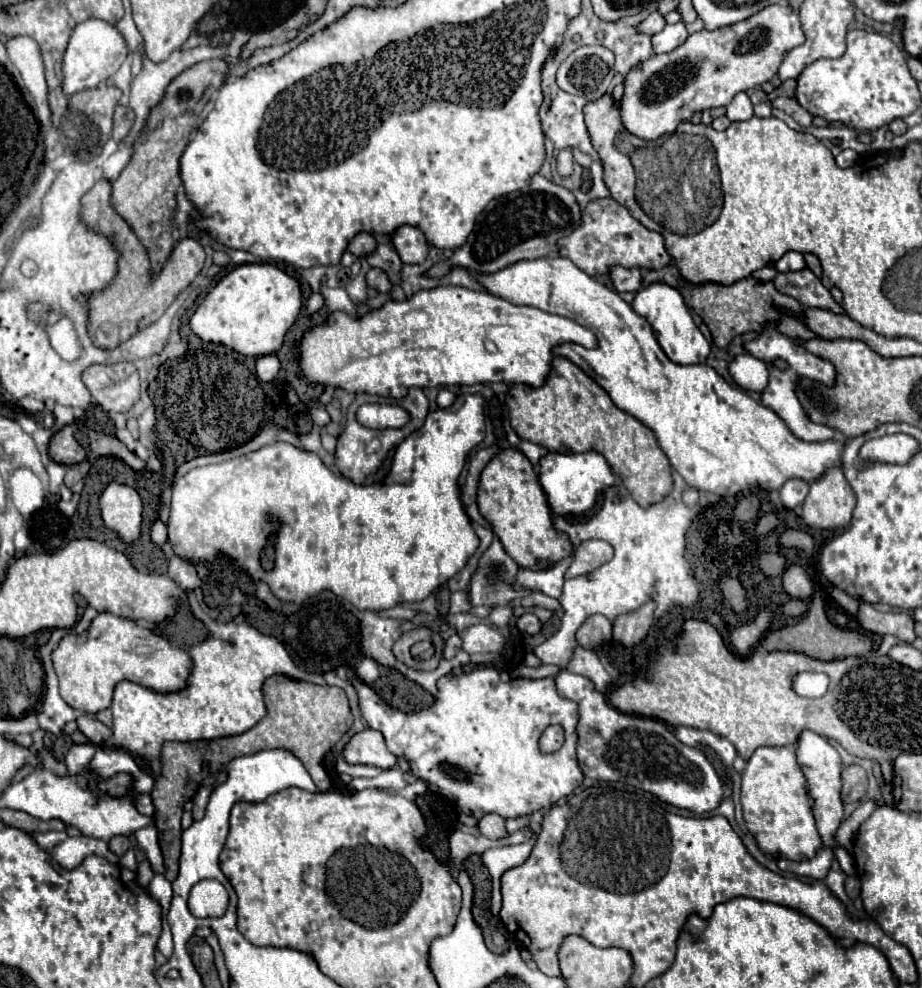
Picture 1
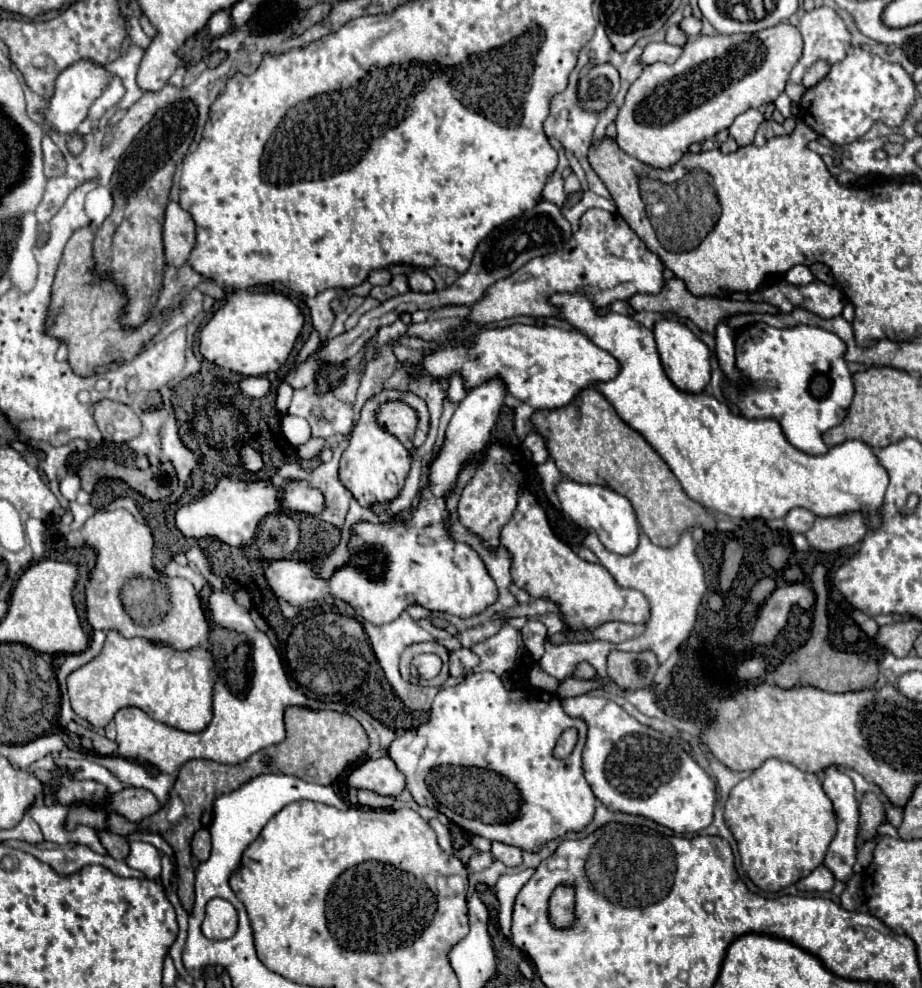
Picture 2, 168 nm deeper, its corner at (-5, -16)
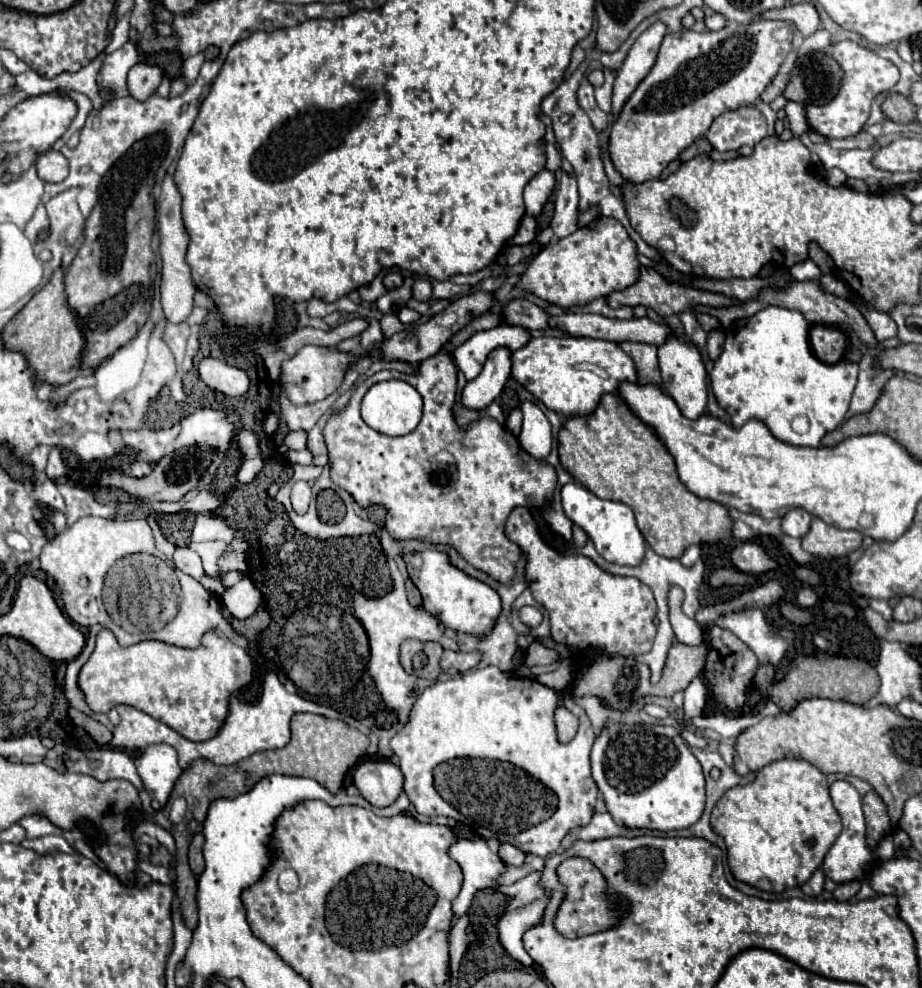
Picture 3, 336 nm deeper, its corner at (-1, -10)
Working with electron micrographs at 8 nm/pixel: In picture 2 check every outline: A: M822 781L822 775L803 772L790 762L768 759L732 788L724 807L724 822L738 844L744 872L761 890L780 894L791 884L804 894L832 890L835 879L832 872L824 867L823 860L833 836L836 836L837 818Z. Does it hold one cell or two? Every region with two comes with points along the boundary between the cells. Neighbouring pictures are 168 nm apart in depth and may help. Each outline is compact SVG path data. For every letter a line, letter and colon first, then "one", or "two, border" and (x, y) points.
A: two, border (822, 865), (818, 865), (794, 884)

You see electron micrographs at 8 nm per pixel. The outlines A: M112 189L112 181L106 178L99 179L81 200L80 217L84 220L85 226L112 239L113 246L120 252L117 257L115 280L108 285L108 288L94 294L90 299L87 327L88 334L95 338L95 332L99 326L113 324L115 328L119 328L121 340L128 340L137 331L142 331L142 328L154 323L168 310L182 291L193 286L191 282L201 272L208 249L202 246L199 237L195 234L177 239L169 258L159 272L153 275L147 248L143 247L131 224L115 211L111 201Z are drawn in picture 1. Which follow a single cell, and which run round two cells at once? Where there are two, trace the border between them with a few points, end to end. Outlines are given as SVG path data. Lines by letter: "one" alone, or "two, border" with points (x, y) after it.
A: one

